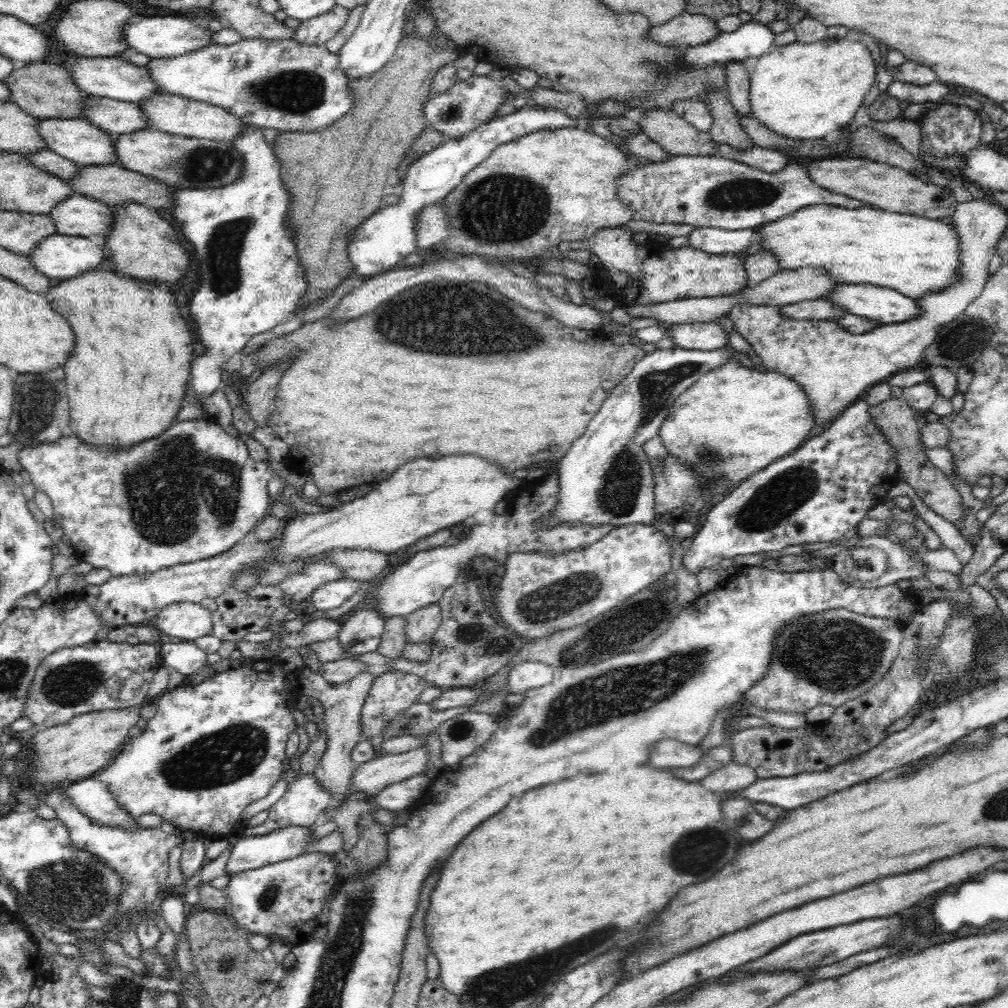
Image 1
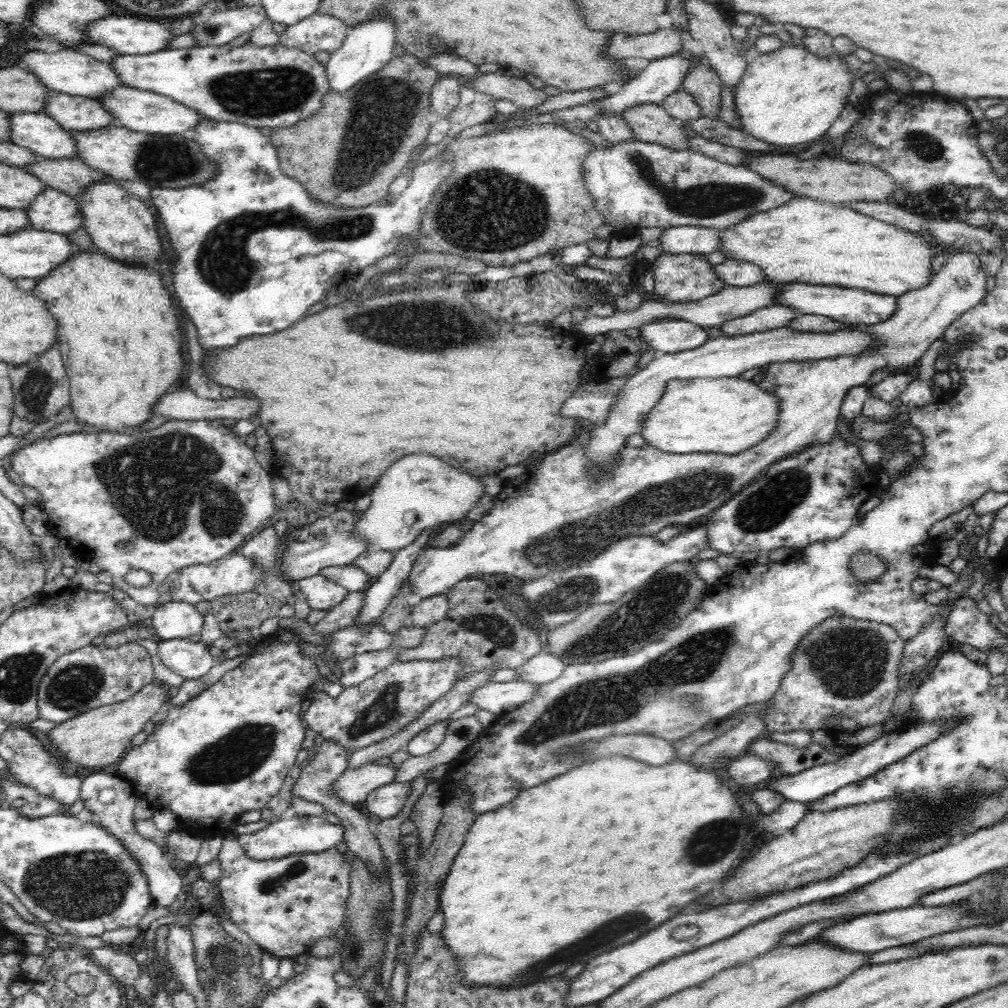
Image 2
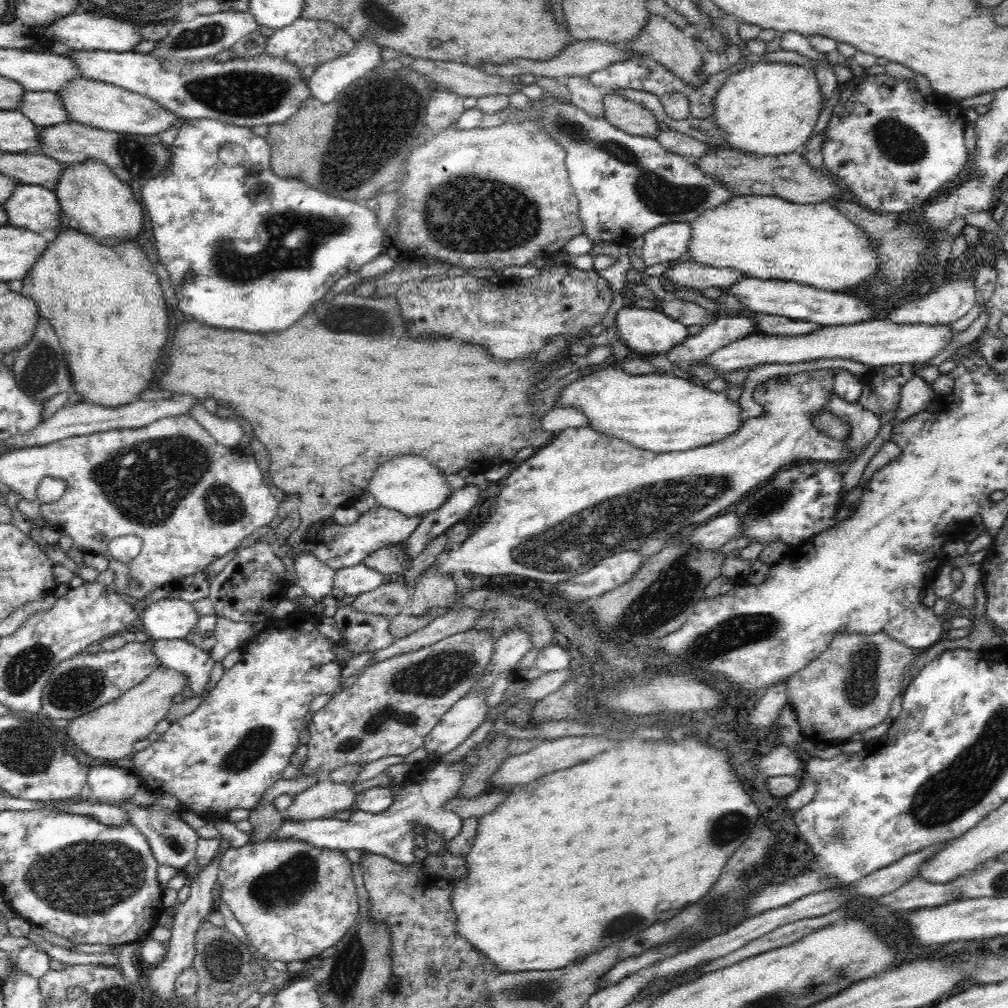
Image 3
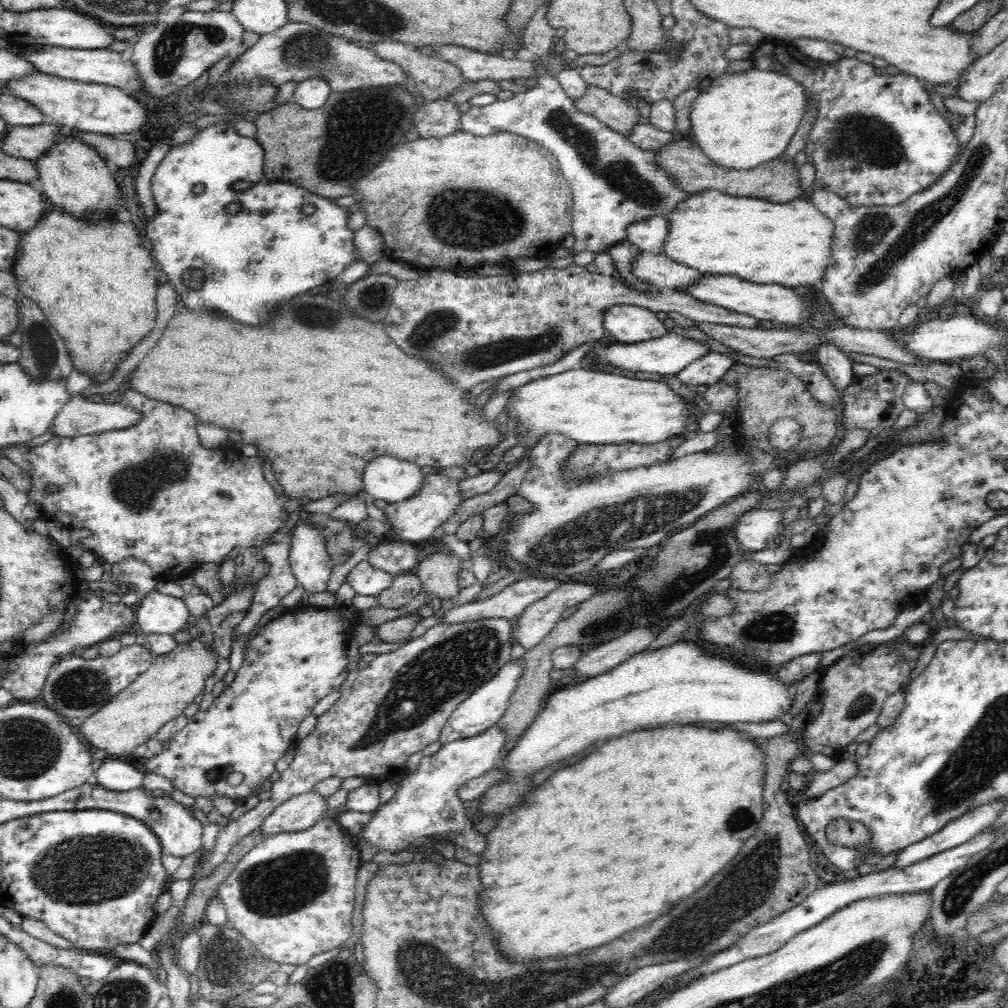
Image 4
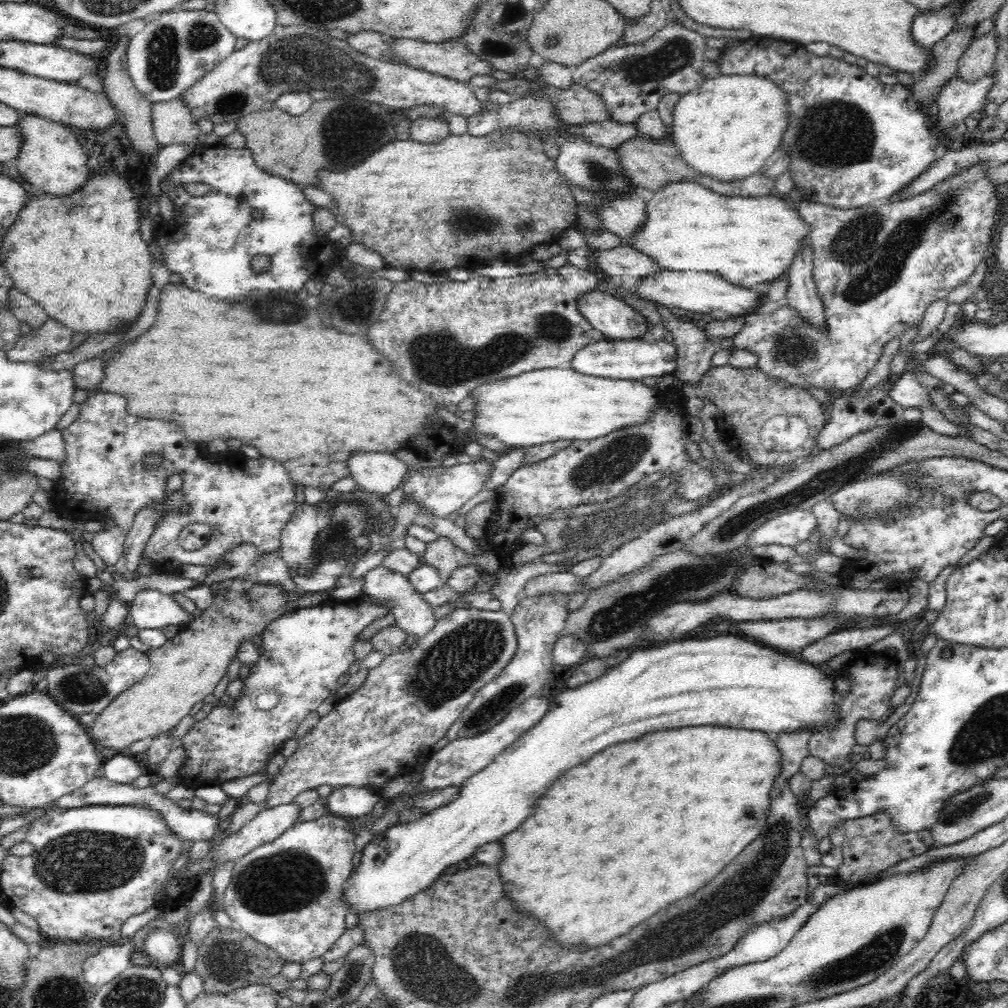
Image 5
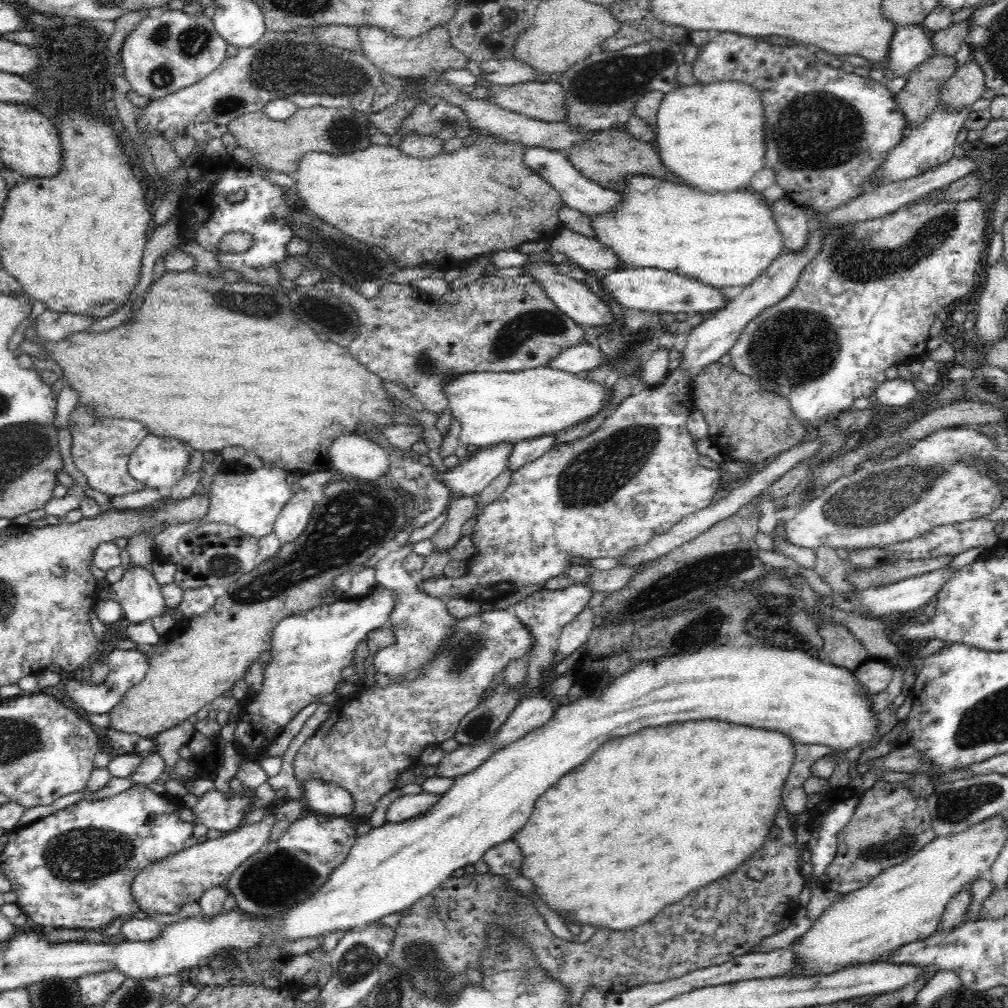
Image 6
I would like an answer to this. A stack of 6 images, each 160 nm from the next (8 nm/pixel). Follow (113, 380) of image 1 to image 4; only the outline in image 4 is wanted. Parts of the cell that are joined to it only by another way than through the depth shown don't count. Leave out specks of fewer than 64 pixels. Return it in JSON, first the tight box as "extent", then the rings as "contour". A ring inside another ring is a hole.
{"extent":[10,208,162,382],"contour":[[[58,208],[44,212],[32,228],[18,233],[18,250],[10,272],[16,277],[19,292],[35,300],[49,324],[60,333],[74,368],[97,376],[97,382],[110,378],[116,364],[126,358],[156,322],[156,289],[162,276],[138,233],[132,221],[119,221],[116,211],[109,211],[98,221],[86,221]]]}

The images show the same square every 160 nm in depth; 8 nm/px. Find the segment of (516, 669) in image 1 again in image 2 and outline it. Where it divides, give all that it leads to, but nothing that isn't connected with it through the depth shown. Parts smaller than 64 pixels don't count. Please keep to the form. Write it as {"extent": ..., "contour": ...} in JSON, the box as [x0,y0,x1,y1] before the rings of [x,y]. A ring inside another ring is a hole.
{"extent":[517,650,566,685],"contour":[[[543,650],[535,654],[526,664],[517,668],[518,679],[536,685],[544,685],[556,680],[566,666],[561,658]]]}

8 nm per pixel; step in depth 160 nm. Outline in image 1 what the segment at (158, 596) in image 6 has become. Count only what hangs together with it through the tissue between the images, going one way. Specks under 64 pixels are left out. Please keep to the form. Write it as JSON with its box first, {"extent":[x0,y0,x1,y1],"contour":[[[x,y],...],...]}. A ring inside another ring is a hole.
{"extent":[156,602,211,640],"contour":[[[190,602],[170,603],[156,616],[157,635],[174,636],[182,640],[211,633],[211,613],[200,604]]]}

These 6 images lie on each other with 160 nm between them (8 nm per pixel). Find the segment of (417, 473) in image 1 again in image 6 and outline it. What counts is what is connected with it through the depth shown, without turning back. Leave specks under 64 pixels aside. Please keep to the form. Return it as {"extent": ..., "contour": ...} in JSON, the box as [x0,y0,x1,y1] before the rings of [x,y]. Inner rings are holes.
{"extent":[328,434,390,480],"contour":[[[358,434],[336,438],[328,454],[330,466],[348,478],[372,480],[384,476],[390,468],[384,449]]]}

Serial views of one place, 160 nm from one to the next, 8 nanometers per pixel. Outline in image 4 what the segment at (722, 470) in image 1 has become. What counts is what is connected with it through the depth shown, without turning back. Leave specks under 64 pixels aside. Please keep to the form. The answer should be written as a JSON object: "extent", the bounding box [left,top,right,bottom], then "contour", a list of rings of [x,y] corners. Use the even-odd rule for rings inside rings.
{"extent":[502,365,688,447],"contour":[[[582,365],[577,366],[574,369],[566,370],[554,375],[549,375],[546,377],[539,377],[537,379],[532,379],[521,386],[518,386],[510,390],[511,394],[508,396],[508,401],[505,403],[502,410],[506,412],[505,420],[509,418],[516,421],[514,435],[518,444],[524,445],[528,444],[529,447],[536,444],[542,437],[547,434],[562,434],[564,437],[572,441],[576,441],[578,444],[622,444],[622,442],[641,442],[644,444],[654,444],[654,442],[664,442],[672,436],[678,436],[678,434],[684,438],[686,436],[686,420],[688,420],[688,409],[684,405],[684,401],[674,394],[674,391],[668,387],[664,382],[648,381],[644,379],[636,379],[631,377],[626,377],[620,373],[608,373],[607,371],[591,371],[590,368],[585,368]]]}

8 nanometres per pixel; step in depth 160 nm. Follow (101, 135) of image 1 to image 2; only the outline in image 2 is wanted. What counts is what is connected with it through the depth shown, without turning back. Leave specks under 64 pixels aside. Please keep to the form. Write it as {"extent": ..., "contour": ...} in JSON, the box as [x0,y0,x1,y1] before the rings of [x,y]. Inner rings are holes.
{"extent":[9,113,77,159],"contour":[[[42,113],[9,114],[9,142],[46,159],[72,158],[77,149],[71,132]]]}

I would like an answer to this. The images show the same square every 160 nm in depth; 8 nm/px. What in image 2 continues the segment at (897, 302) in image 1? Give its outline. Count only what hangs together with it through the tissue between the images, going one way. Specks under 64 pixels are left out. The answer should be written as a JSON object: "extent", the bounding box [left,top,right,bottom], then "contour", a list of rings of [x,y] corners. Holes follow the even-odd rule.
{"extent":[772,280,896,326],"contour":[[[798,280],[775,283],[772,305],[782,305],[800,315],[823,316],[846,325],[863,326],[878,324],[890,318],[896,310],[896,297],[848,287],[806,284]]]}

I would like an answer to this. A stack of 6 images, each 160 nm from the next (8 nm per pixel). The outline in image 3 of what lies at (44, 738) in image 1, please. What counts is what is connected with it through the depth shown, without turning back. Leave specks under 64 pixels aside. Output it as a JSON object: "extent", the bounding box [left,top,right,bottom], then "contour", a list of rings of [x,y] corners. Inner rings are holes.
{"extent":[67,664,188,760],"contour":[[[162,664],[144,679],[140,685],[134,686],[123,696],[72,719],[67,726],[67,733],[78,750],[102,760],[116,760],[128,756],[133,751],[135,742],[146,740],[148,735],[154,732],[154,727],[165,718],[174,704],[173,698],[188,688],[188,681],[183,674]]]}

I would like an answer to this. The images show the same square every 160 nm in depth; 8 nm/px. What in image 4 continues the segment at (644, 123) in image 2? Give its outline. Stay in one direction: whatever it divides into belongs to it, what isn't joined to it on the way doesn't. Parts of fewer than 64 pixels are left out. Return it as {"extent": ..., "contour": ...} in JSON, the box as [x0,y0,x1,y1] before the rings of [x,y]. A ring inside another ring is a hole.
{"extent":[573,85,644,135],"contour":[[[588,85],[586,93],[581,98],[573,99],[573,104],[579,112],[593,116],[596,121],[620,135],[628,135],[634,124],[644,121],[630,102],[598,86]]]}

